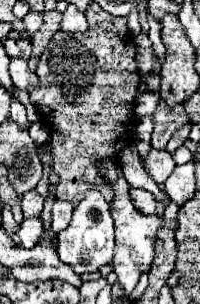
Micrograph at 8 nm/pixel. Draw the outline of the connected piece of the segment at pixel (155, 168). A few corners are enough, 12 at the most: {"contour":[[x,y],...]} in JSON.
{"contour":[[152,148],[142,164],[156,184],[172,174],[170,152]]}

